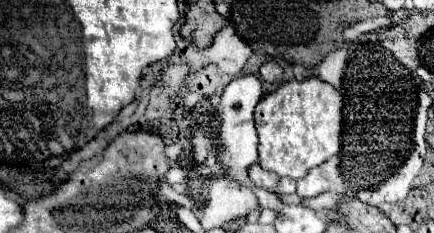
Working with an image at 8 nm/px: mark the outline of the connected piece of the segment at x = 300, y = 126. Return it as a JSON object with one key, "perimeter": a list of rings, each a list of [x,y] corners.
{"perimeter":[[[319,77],[287,81],[257,103],[255,127],[259,133],[259,165],[279,177],[303,179],[309,169],[341,149],[341,93]]]}

